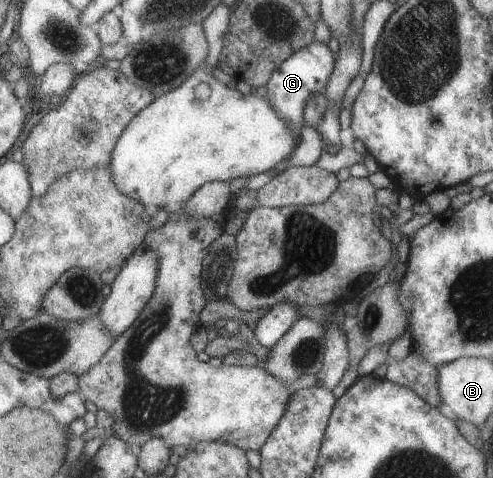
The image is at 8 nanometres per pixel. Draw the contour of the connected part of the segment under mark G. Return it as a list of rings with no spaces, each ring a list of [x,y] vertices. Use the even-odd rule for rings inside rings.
[[[313,40],[306,47],[295,51],[284,61],[278,64],[268,81],[265,83],[266,96],[264,99],[276,112],[276,115],[285,122],[285,125],[299,137],[303,121],[303,109],[306,102],[313,94],[325,93],[334,61],[326,44]]]

